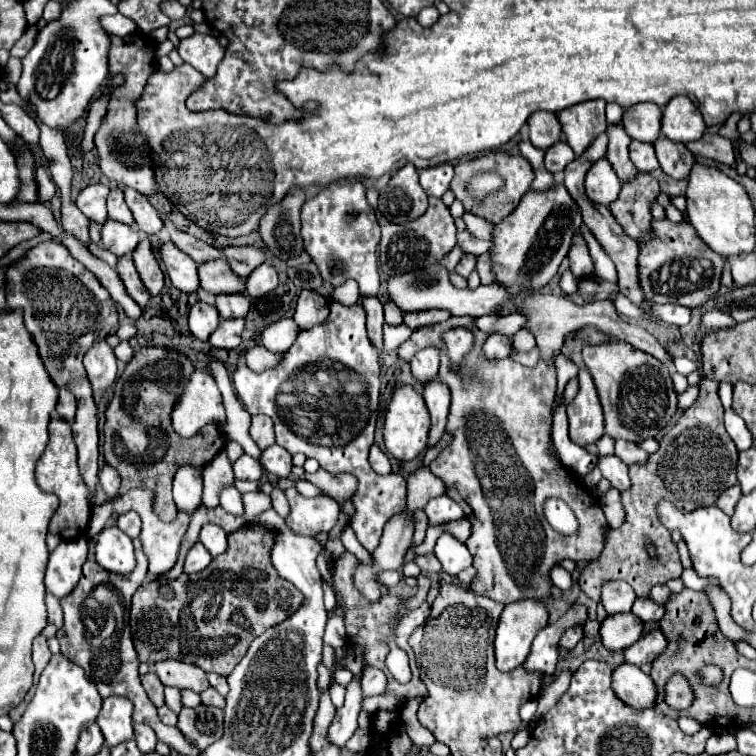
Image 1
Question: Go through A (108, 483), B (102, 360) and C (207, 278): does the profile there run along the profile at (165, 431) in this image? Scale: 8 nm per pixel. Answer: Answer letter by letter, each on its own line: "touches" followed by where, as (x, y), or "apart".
A: touches (118, 473)
B: touches (114, 381)
C: apart

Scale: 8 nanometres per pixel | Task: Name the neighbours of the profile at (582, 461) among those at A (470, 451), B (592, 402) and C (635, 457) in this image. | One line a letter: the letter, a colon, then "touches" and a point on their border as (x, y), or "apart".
A: touches (552, 422)
B: touches (568, 429)
C: apart

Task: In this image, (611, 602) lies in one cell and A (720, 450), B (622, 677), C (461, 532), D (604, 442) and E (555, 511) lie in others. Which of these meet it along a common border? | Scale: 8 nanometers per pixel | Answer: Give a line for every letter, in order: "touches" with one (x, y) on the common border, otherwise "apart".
A: touches (618, 580)
B: apart
C: apart
D: apart
E: apart

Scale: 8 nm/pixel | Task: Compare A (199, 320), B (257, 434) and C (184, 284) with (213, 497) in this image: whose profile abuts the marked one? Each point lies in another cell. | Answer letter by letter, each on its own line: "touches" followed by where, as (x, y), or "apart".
A: apart
B: apart
C: apart

